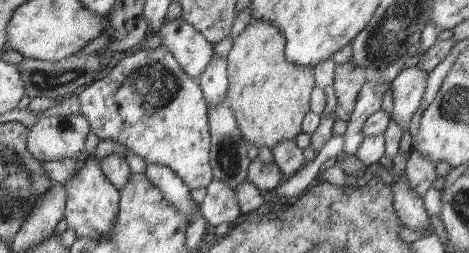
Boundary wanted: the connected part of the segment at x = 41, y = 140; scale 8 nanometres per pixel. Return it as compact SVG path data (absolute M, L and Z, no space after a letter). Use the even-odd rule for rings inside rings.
M80 115L42 117L29 128L26 146L40 163L76 158L91 128Z

